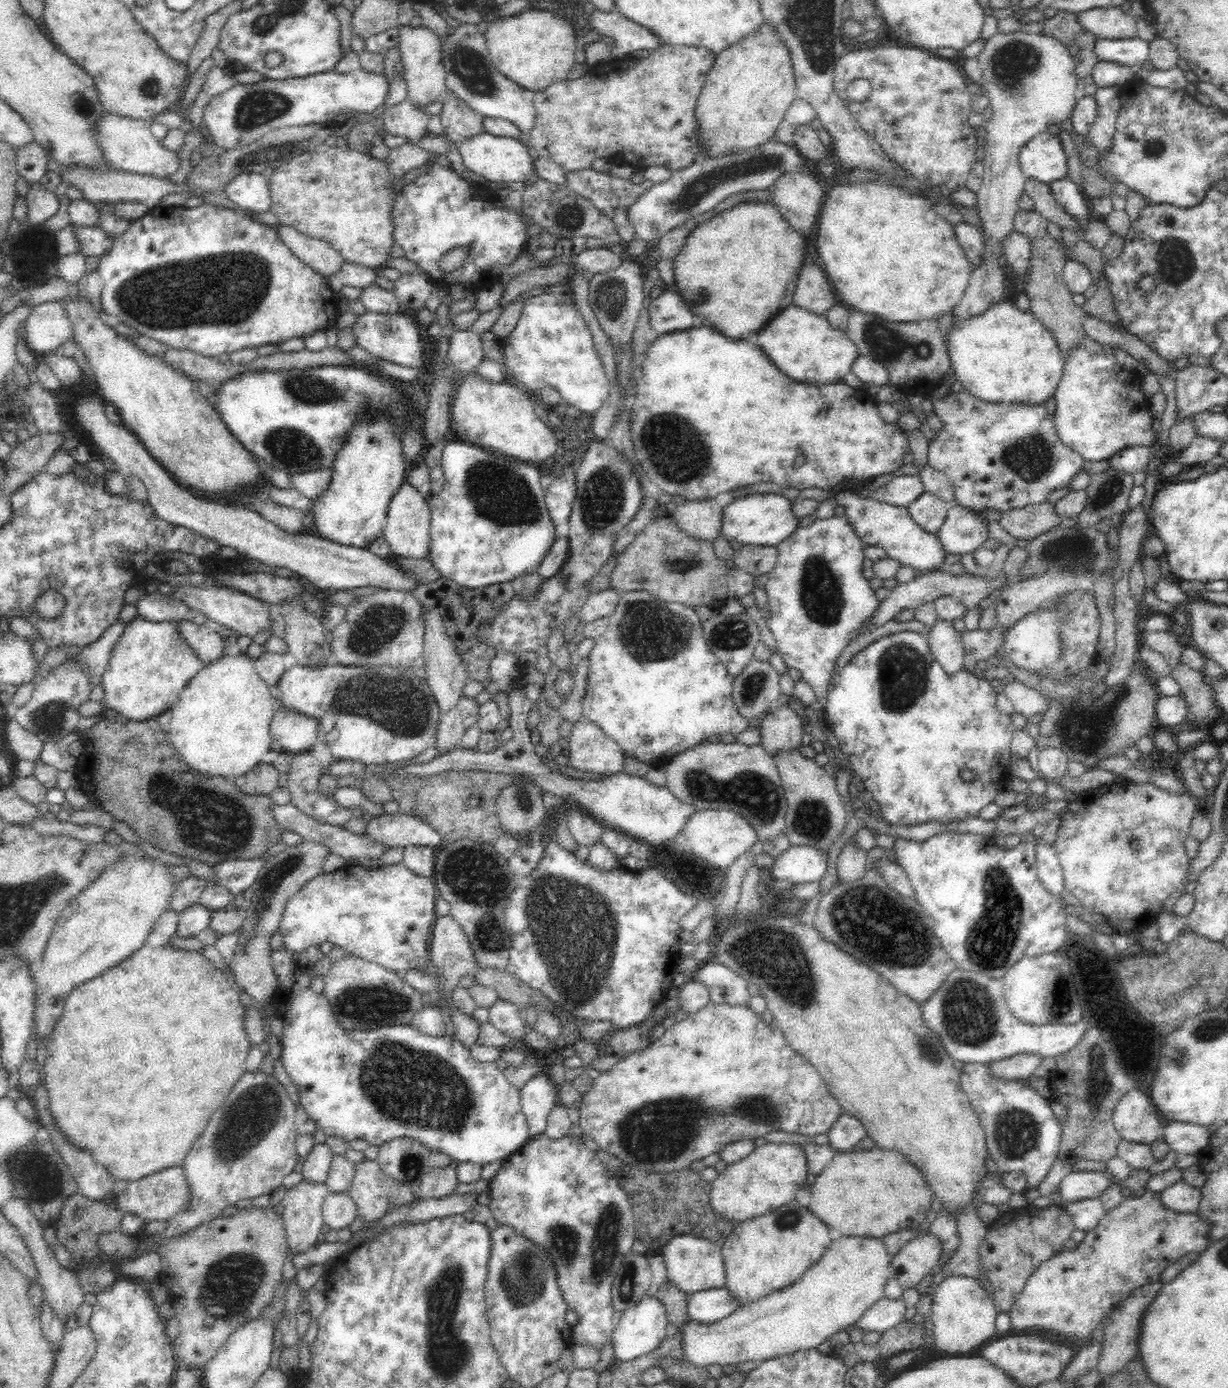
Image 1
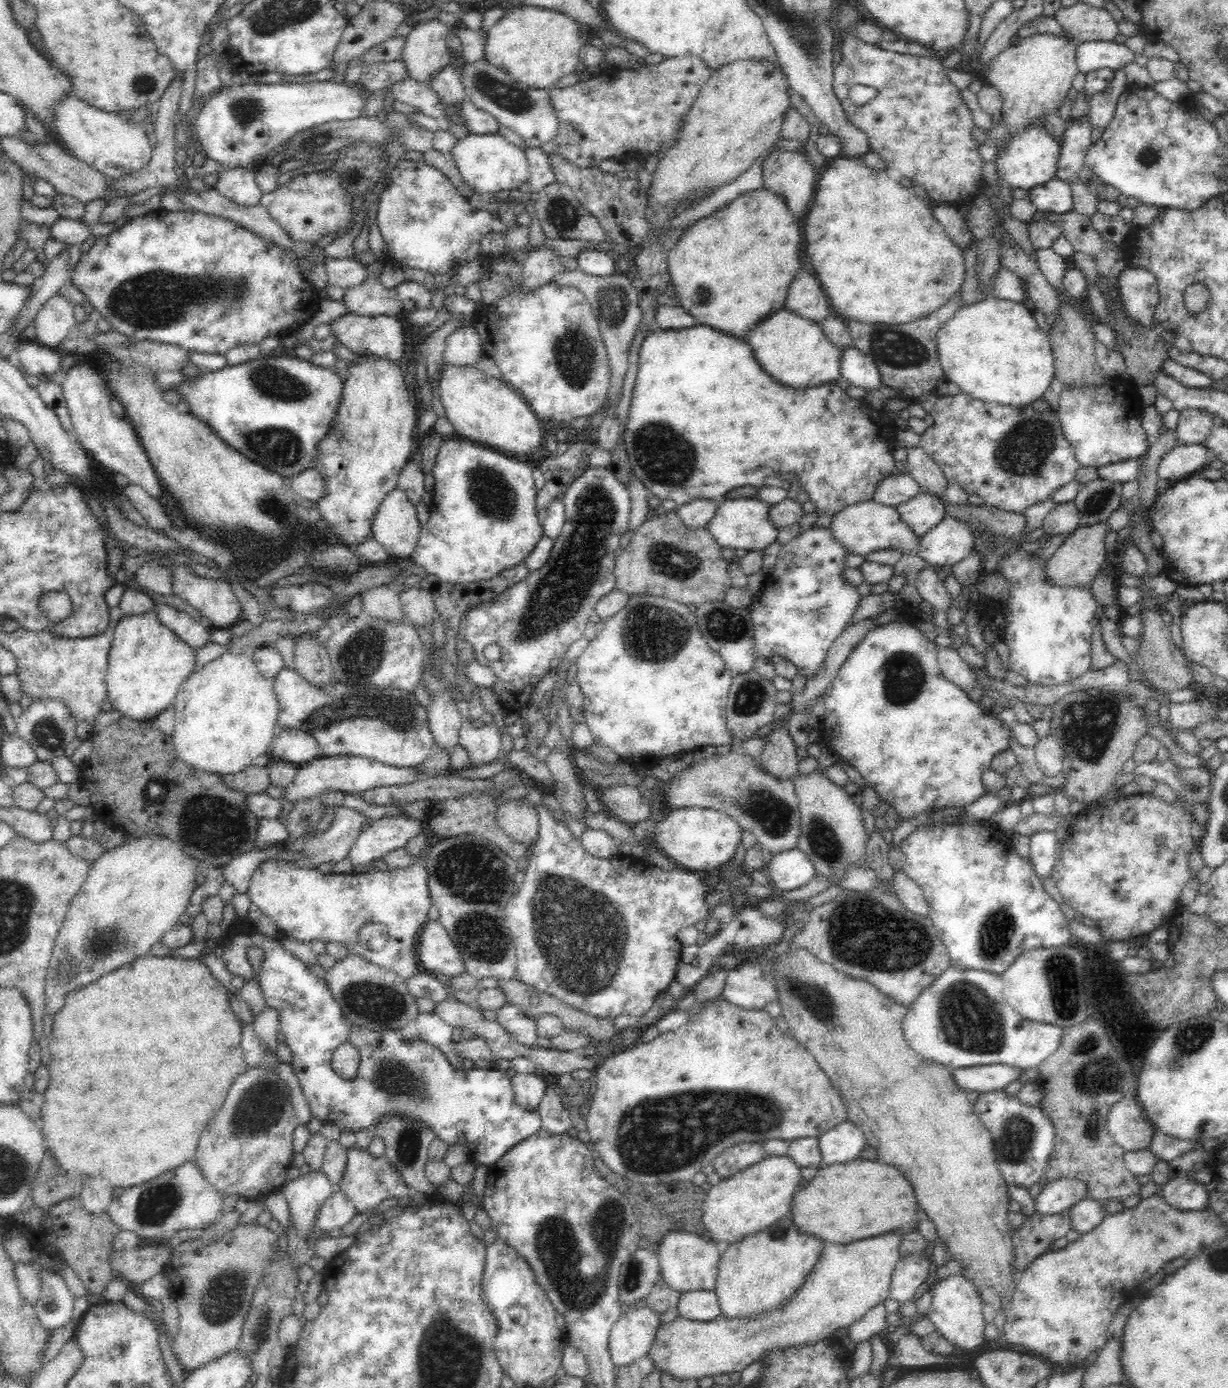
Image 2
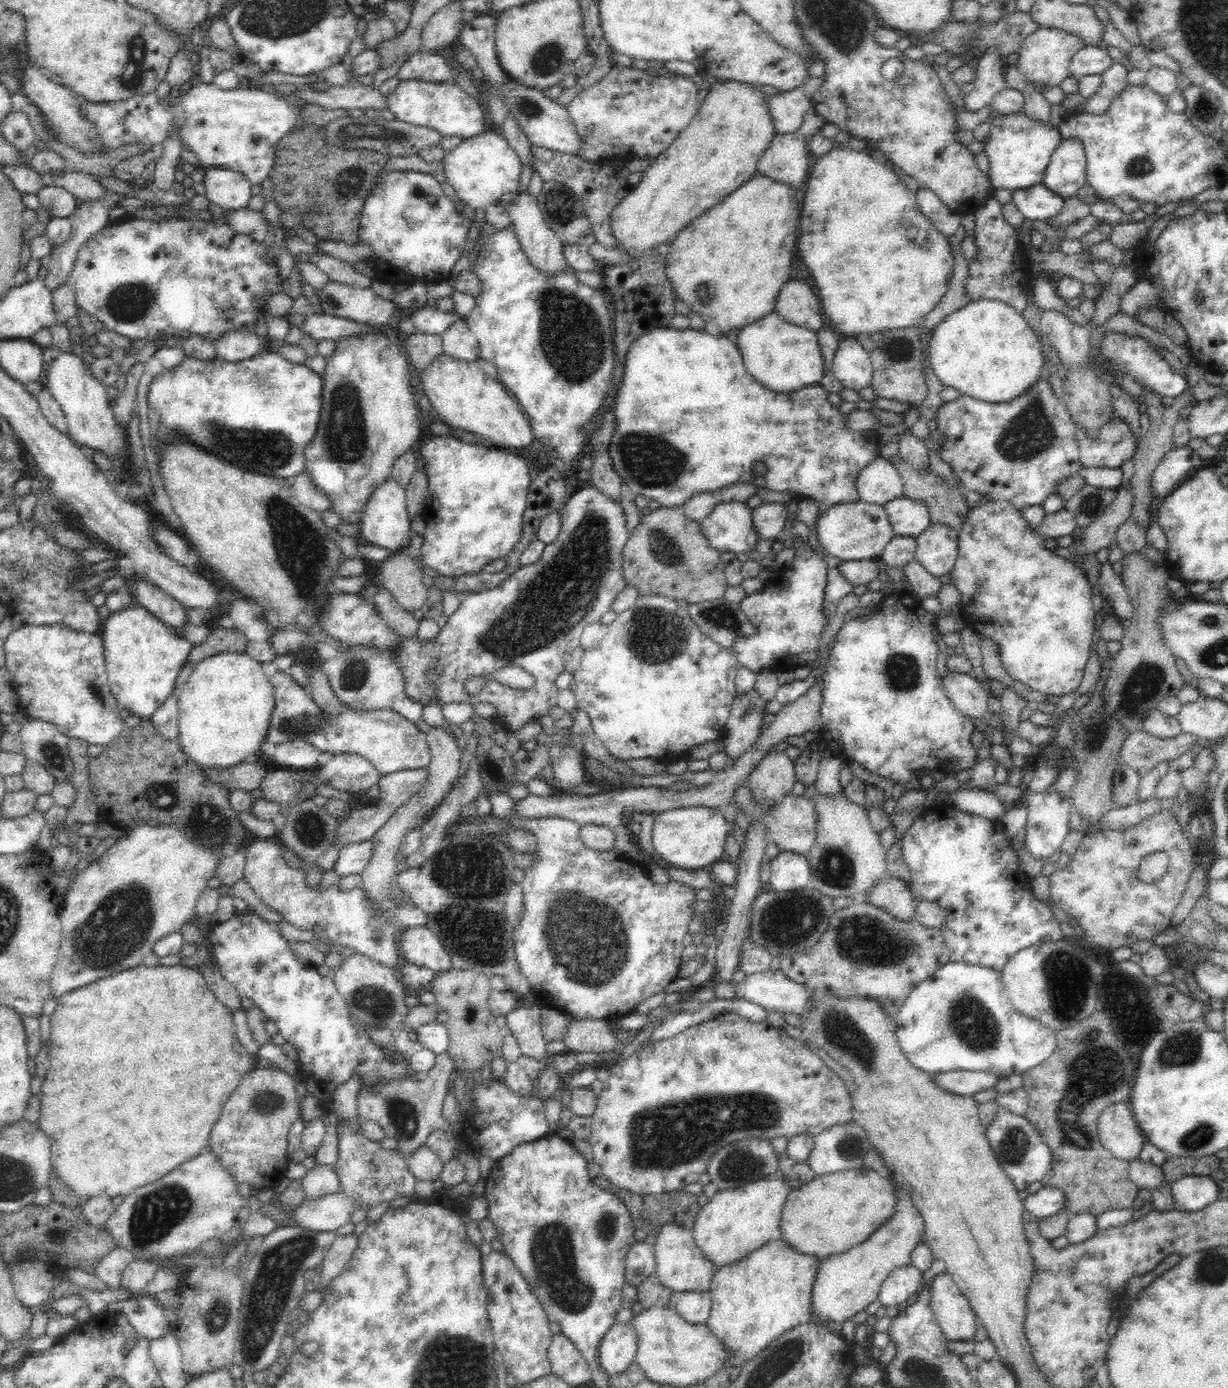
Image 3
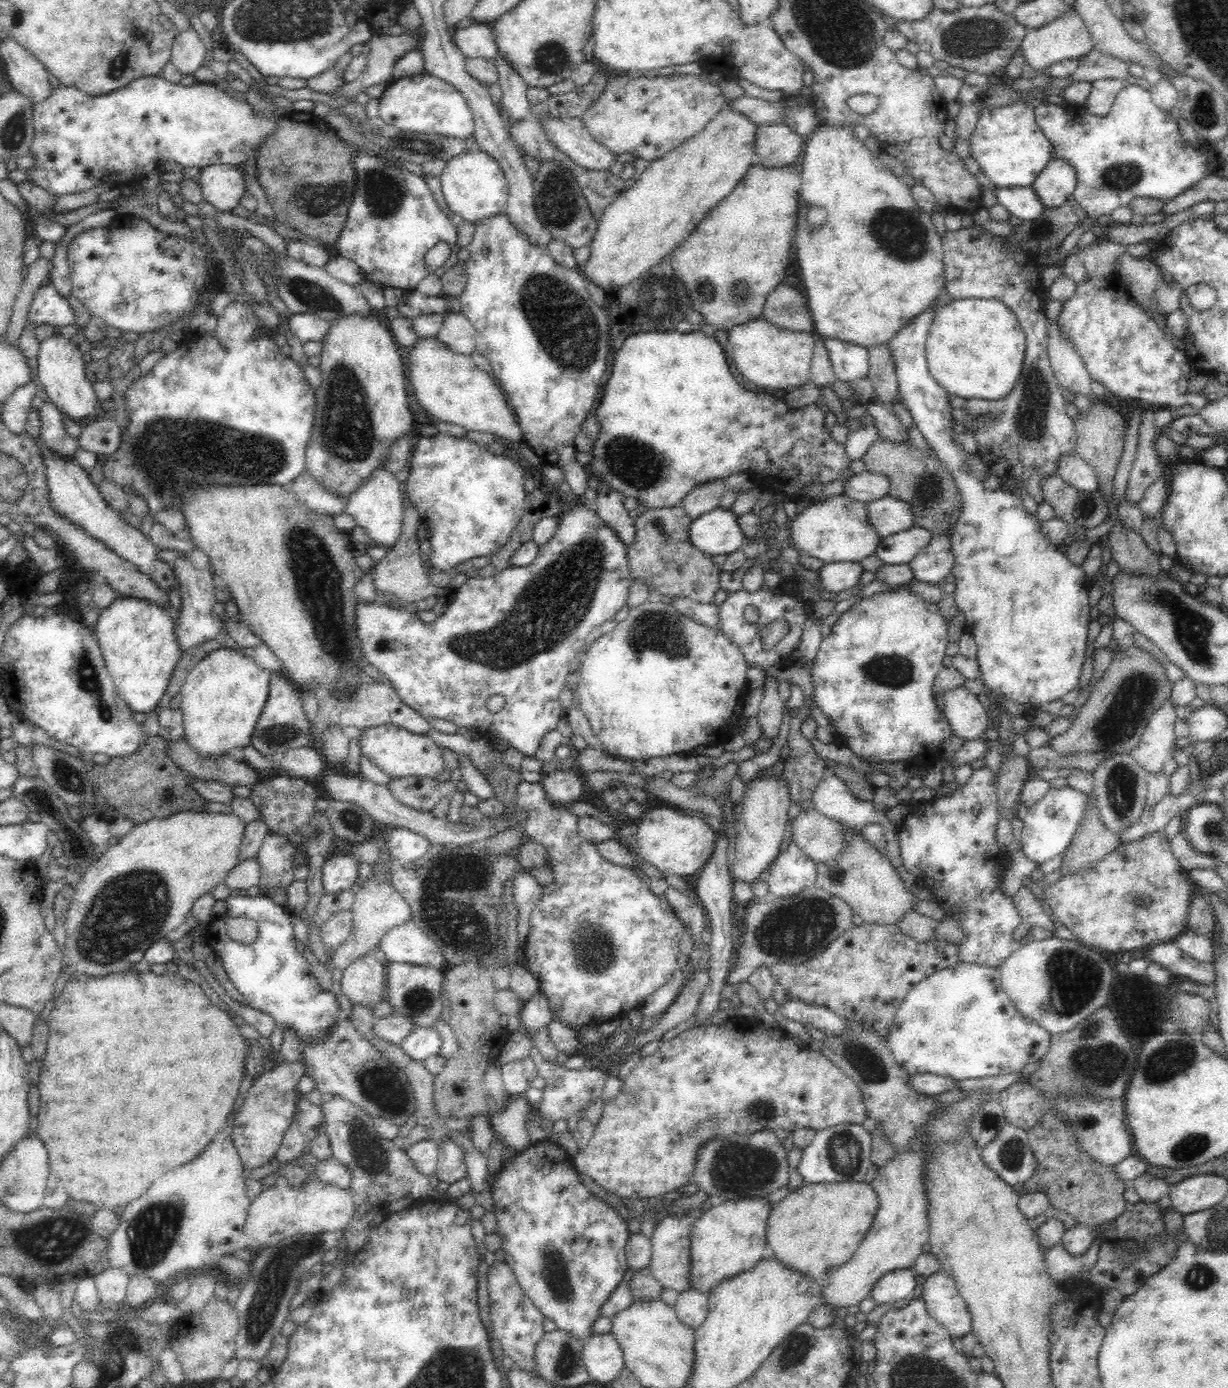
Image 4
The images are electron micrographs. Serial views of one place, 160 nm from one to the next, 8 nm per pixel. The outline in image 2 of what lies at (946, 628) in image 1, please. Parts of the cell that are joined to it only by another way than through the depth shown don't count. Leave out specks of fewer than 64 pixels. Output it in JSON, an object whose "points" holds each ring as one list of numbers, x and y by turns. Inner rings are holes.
{"points":[[937,647,937,663,946,680,960,687,966,694,980,685,972,667,962,660,955,649]]}

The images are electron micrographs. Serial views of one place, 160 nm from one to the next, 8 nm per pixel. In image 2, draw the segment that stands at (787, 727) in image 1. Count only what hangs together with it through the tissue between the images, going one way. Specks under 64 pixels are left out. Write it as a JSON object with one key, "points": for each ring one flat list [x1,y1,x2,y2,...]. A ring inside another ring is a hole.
{"points":[[786,727,774,729,767,736,760,758,764,771,777,780,792,780,799,762,796,747]]}

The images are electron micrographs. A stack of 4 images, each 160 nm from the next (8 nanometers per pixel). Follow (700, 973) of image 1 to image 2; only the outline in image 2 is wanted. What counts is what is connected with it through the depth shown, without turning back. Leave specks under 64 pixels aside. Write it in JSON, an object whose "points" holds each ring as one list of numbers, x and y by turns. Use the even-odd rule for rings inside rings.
{"points":[[746,961,728,971,728,982,722,997,745,1010,765,1010,768,1004,780,1002,776,982,764,972,760,963]]}

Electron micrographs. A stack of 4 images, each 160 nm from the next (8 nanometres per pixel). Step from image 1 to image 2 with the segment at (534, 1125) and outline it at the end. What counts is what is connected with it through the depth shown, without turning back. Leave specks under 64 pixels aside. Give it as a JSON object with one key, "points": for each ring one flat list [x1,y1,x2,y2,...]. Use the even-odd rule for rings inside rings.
{"points":[[515,1073,511,1076,512,1090,516,1102,528,1110,536,1111,544,1096,544,1075,542,1073]]}

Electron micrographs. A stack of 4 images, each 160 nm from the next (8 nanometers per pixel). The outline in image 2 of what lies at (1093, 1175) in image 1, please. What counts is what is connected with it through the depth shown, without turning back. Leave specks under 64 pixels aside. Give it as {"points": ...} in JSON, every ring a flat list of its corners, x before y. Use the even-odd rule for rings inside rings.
{"points":[[1063,1178,1048,1181,1034,1198,1035,1212,1044,1216,1068,1211,1071,1206,1086,1199,1087,1185,1078,1179]]}

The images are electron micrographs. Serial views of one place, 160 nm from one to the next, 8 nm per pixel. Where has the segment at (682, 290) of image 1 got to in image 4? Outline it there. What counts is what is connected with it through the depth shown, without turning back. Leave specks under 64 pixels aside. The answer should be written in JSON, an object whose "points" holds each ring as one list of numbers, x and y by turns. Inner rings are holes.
{"points":[[754,164,742,180,696,225,690,236,671,255,676,276,684,283,692,306,705,322,724,328,724,332,739,324,758,319,766,296,782,284,790,264,790,246,796,234,798,196,801,187,800,170,794,165,764,167]]}

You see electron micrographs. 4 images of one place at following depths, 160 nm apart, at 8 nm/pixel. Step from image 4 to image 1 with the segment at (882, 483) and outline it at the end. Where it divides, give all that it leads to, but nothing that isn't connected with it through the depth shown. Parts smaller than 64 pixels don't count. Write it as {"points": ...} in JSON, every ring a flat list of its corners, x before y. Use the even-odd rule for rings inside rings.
{"points":[[918,475,890,476,885,478,883,486,872,492,871,498,885,504,907,508,924,491,924,485]]}

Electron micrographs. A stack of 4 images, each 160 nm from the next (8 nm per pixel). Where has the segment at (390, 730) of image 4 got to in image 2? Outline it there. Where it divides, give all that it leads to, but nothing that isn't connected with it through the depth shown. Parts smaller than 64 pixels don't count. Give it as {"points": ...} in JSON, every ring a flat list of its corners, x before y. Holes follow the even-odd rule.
{"points":[[286,667,274,676,273,691,279,700,278,730,296,729,310,733,316,739,321,756,356,755,382,764,408,768,422,764,434,745,432,733,428,727,427,710,418,705,412,693,406,693,394,687,382,689,372,687,372,685,356,685,335,680,323,686,323,689,318,689,304,680,298,671]]}

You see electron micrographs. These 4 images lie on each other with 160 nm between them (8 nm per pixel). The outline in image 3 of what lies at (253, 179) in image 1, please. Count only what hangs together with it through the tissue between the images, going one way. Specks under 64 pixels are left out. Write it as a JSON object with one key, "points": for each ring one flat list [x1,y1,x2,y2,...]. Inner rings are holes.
{"points":[[208,167,203,168,202,175,206,198,222,210,244,208,253,197,252,183,244,173,221,167]]}

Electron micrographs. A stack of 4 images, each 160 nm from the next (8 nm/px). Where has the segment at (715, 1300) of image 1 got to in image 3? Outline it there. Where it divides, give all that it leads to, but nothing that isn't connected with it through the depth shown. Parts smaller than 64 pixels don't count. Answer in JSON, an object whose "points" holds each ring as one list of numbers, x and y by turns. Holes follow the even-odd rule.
{"points":[[684,1291,675,1296,677,1313,690,1324,705,1324,712,1306,709,1291]]}

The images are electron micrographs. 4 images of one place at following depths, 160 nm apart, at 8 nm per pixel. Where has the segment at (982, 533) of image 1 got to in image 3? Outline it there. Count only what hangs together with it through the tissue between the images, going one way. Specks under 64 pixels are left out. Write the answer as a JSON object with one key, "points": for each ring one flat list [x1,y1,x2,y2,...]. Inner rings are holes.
{"points":[[931,525,916,537,917,561,931,576,946,580,953,570,958,553,958,530]]}

